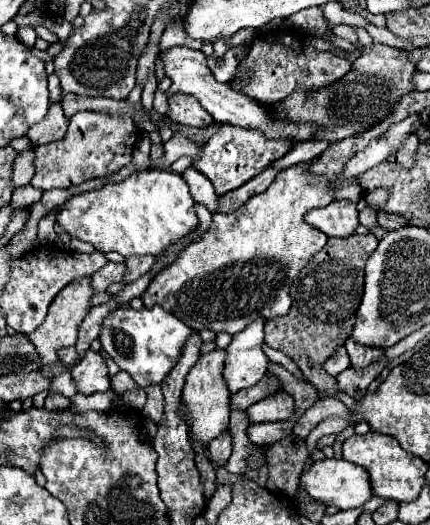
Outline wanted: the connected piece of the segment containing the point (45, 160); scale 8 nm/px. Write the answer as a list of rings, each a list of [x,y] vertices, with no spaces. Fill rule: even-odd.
[[[79,112],[71,116],[63,140],[35,148],[37,172],[31,180],[31,186],[39,190],[53,190],[53,188],[65,190],[71,186],[79,186],[91,178],[109,176],[131,162],[139,136],[141,136],[139,128],[131,122],[129,116]]]

